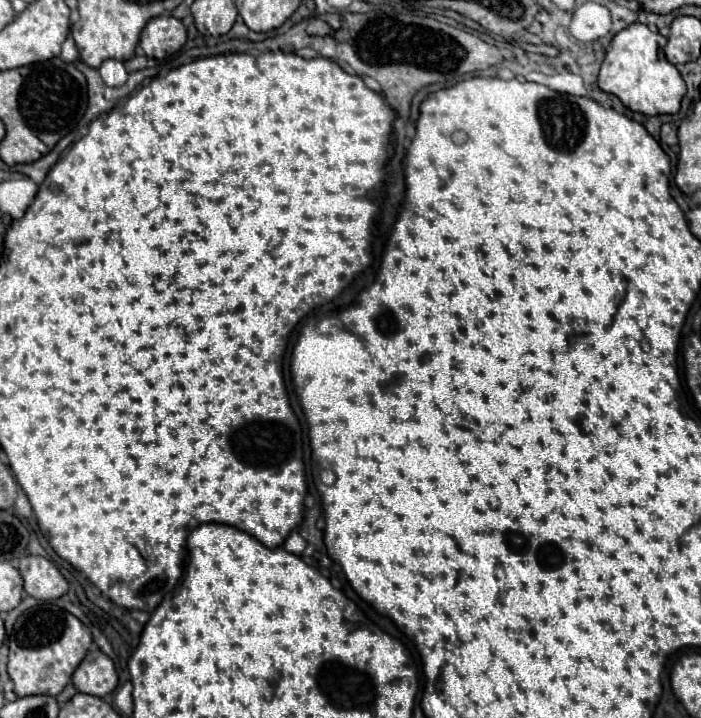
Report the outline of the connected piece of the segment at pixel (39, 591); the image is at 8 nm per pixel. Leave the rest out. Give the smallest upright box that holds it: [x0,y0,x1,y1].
[19,556,69,600]

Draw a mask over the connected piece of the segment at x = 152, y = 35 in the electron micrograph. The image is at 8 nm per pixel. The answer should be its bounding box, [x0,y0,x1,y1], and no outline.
[139,16,187,60]

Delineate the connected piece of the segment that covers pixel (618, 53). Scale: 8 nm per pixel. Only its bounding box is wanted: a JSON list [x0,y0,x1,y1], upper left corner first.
[599,24,685,116]

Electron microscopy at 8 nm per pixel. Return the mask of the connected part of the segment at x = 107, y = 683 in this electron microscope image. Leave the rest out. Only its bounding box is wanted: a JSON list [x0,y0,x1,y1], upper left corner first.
[73,650,117,696]

